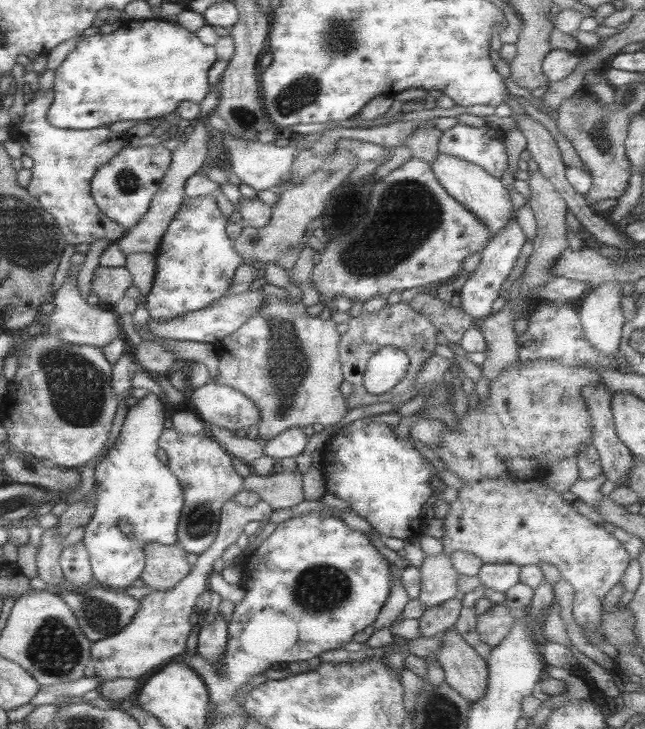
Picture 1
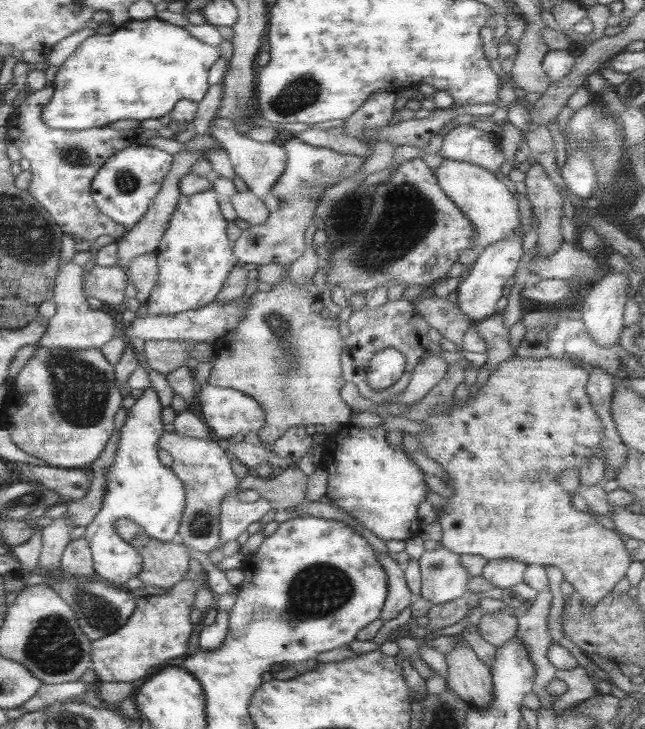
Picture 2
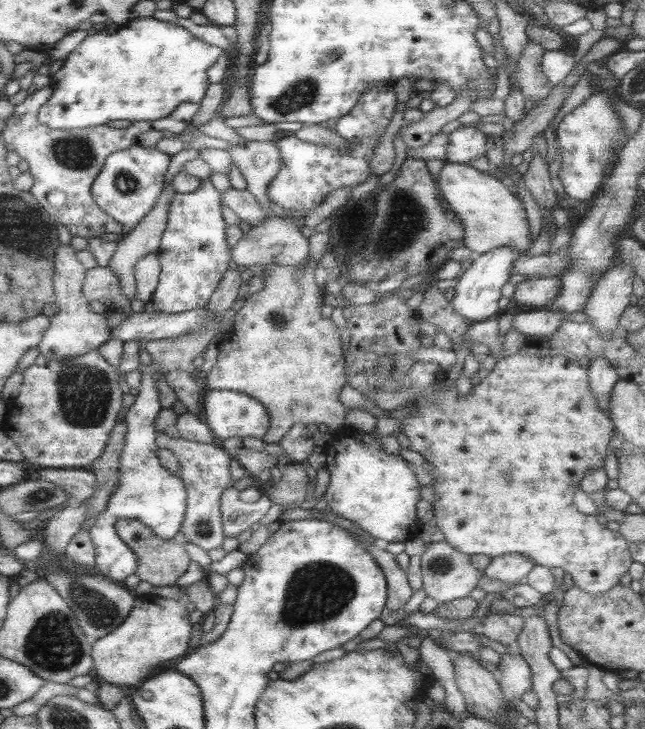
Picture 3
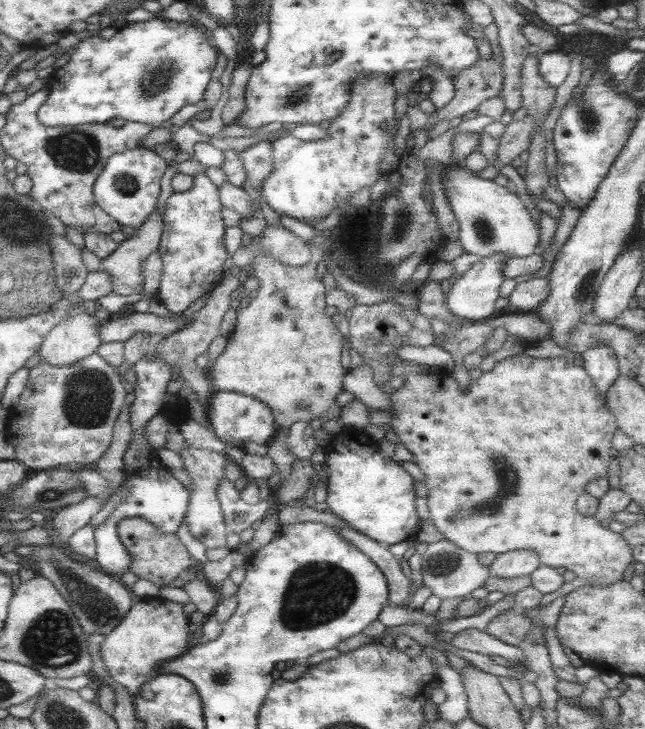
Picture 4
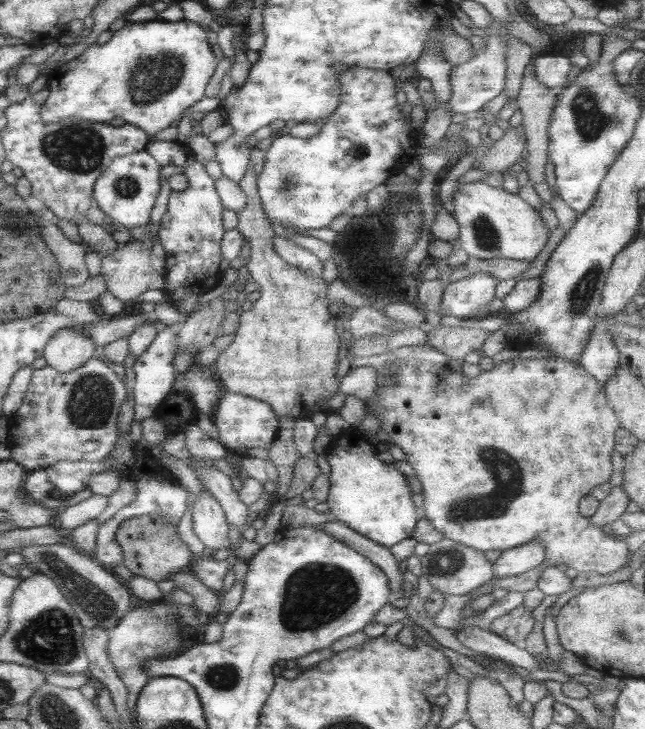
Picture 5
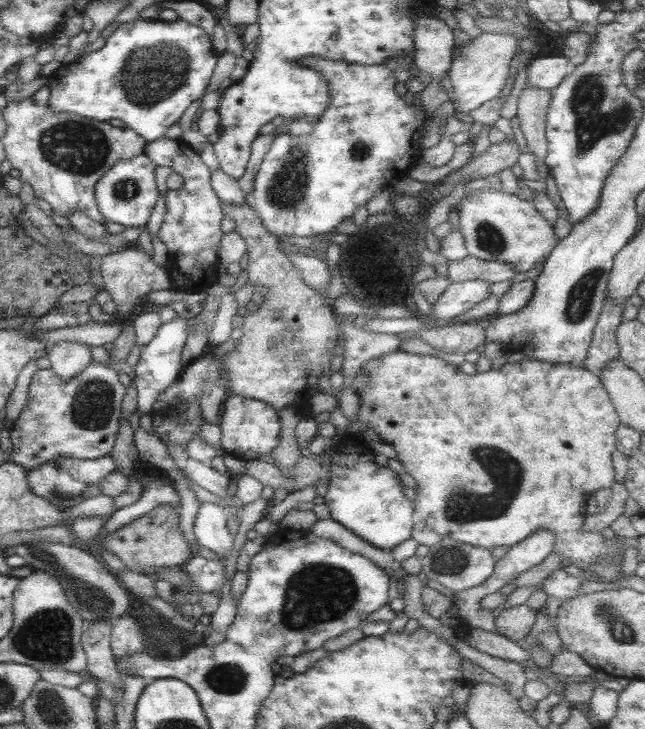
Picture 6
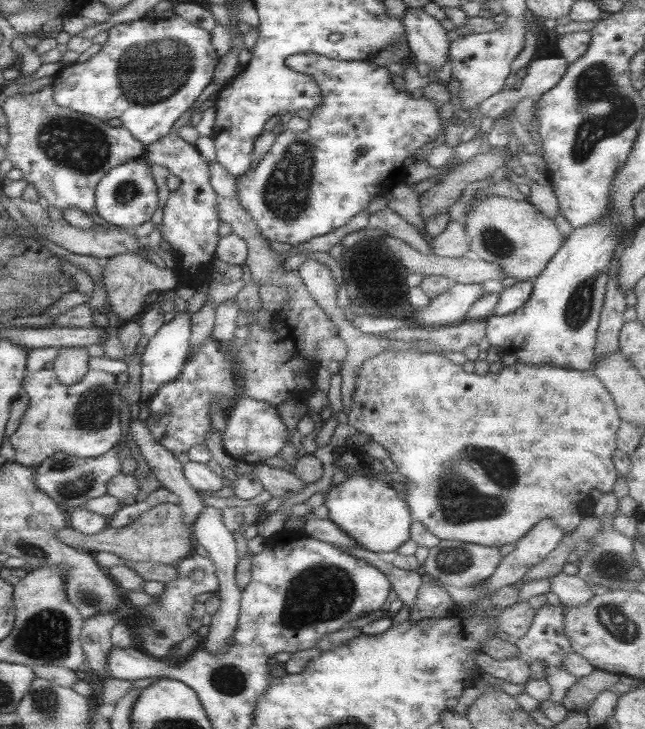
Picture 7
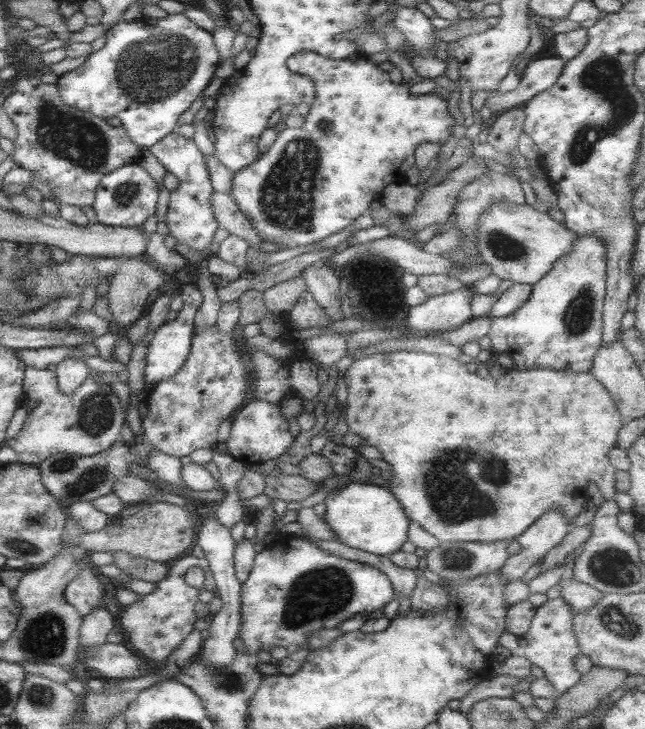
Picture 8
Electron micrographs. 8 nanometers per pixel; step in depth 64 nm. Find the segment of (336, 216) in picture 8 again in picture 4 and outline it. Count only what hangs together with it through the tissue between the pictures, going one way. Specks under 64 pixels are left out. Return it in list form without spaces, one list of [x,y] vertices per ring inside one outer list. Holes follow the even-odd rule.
[[[363,76],[359,78],[355,84],[353,84],[353,90],[351,90],[351,97],[349,98],[348,106],[342,111],[342,114],[339,114],[336,118],[333,119],[330,127],[326,128],[329,136],[322,141],[302,141],[292,136],[281,136],[278,140],[274,140],[272,143],[272,158],[274,159],[274,168],[271,172],[271,175],[264,180],[261,195],[265,198],[266,204],[277,212],[278,214],[286,214],[286,216],[292,216],[292,218],[297,218],[299,220],[304,220],[304,222],[309,222],[311,226],[317,224],[322,218],[325,218],[329,215],[330,211],[334,208],[346,208],[351,196],[360,189],[370,187],[373,185],[373,182],[376,182],[376,179],[379,179],[380,173],[379,163],[381,158],[385,157],[385,154],[392,152],[395,154],[395,136],[397,132],[397,127],[394,127],[396,120],[394,118],[394,102],[397,98],[396,89],[392,85],[392,79],[390,78],[380,78],[379,76]]]

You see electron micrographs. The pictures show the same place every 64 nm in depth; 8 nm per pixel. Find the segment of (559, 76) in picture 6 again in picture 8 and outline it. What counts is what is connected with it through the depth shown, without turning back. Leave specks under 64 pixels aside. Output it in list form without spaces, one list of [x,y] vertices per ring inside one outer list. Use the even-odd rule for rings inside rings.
[[[546,57],[532,61],[521,75],[515,90],[489,94],[485,100],[488,110],[495,116],[511,108],[526,104],[537,94],[548,90],[562,74],[565,60],[560,57]]]

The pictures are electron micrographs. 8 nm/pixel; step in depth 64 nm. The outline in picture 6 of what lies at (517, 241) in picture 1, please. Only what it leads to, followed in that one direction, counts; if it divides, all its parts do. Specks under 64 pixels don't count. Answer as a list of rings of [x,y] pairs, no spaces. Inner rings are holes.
[[[482,279],[450,283],[438,300],[432,304],[432,312],[438,320],[457,320],[460,314],[472,310],[478,302],[490,296],[490,283]]]

